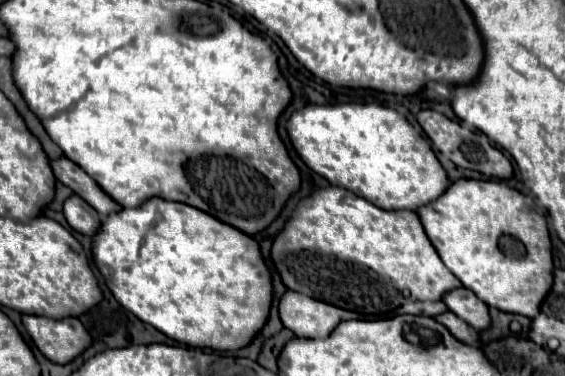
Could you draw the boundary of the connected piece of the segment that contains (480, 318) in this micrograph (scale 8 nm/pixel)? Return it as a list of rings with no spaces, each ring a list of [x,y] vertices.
[[[457,288],[447,292],[443,302],[449,306],[449,310],[457,316],[461,316],[467,324],[471,324],[477,330],[487,330],[491,326],[489,306],[485,306],[483,300],[479,300],[471,290]]]

